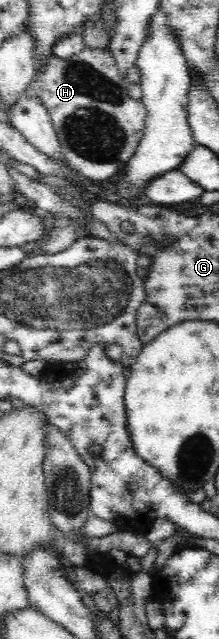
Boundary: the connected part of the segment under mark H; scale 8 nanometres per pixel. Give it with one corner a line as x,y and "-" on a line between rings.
84,47
67,58
46,54
39,58
33,78
21,95
28,100
39,98
51,117
68,164
83,178
98,183
131,160
144,135
147,108
141,100
129,97
127,86
127,80
119,77
112,53

